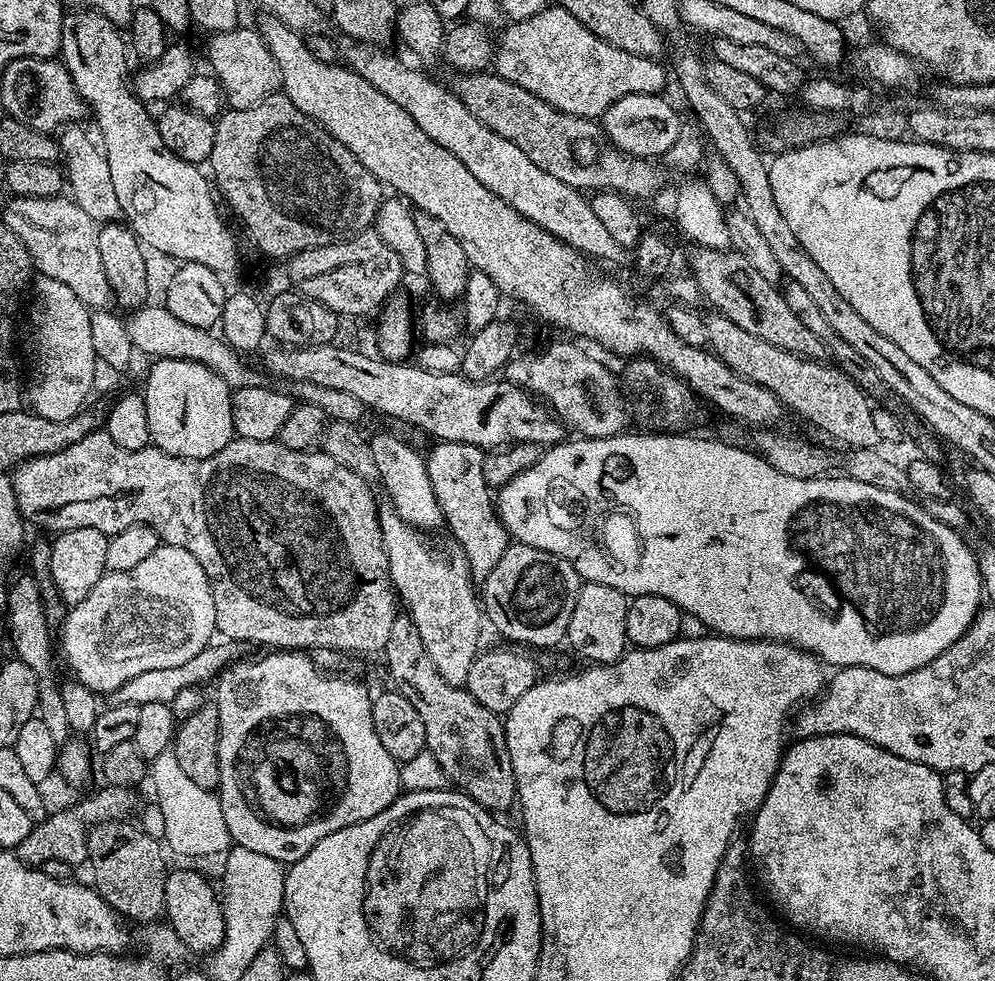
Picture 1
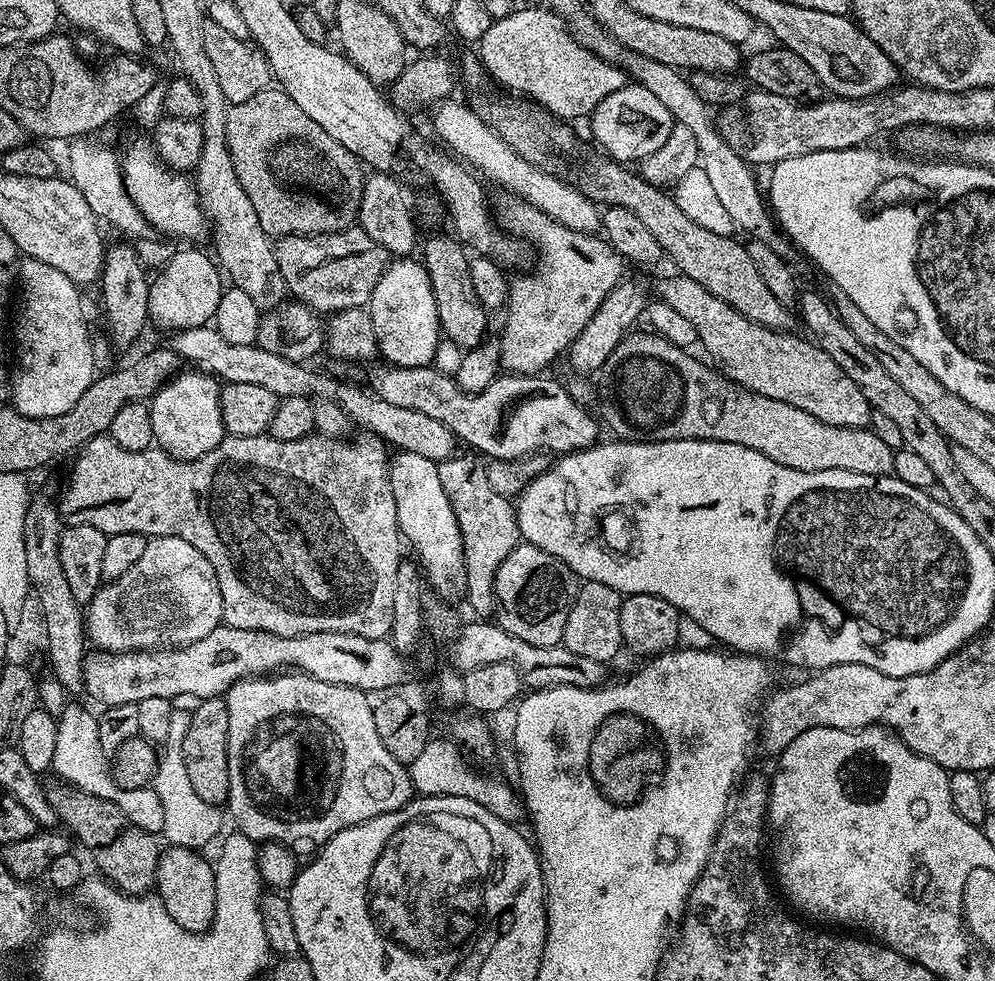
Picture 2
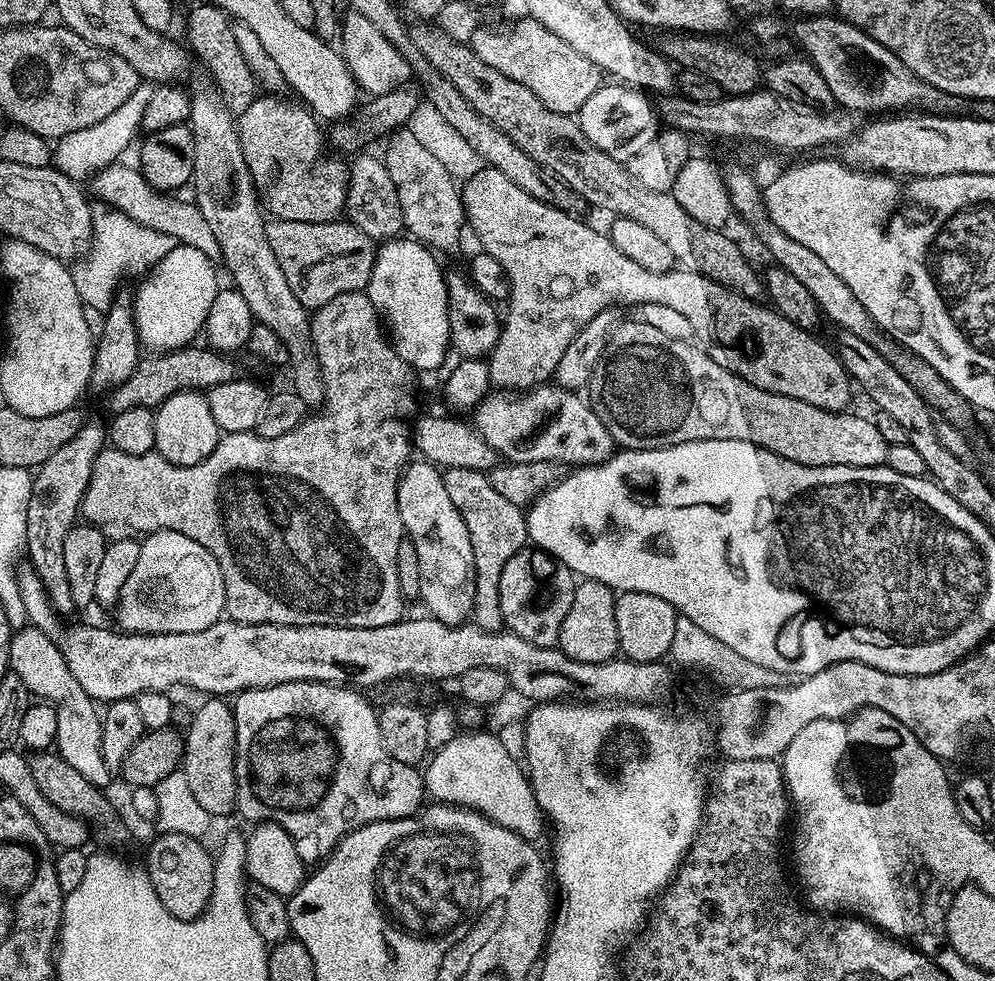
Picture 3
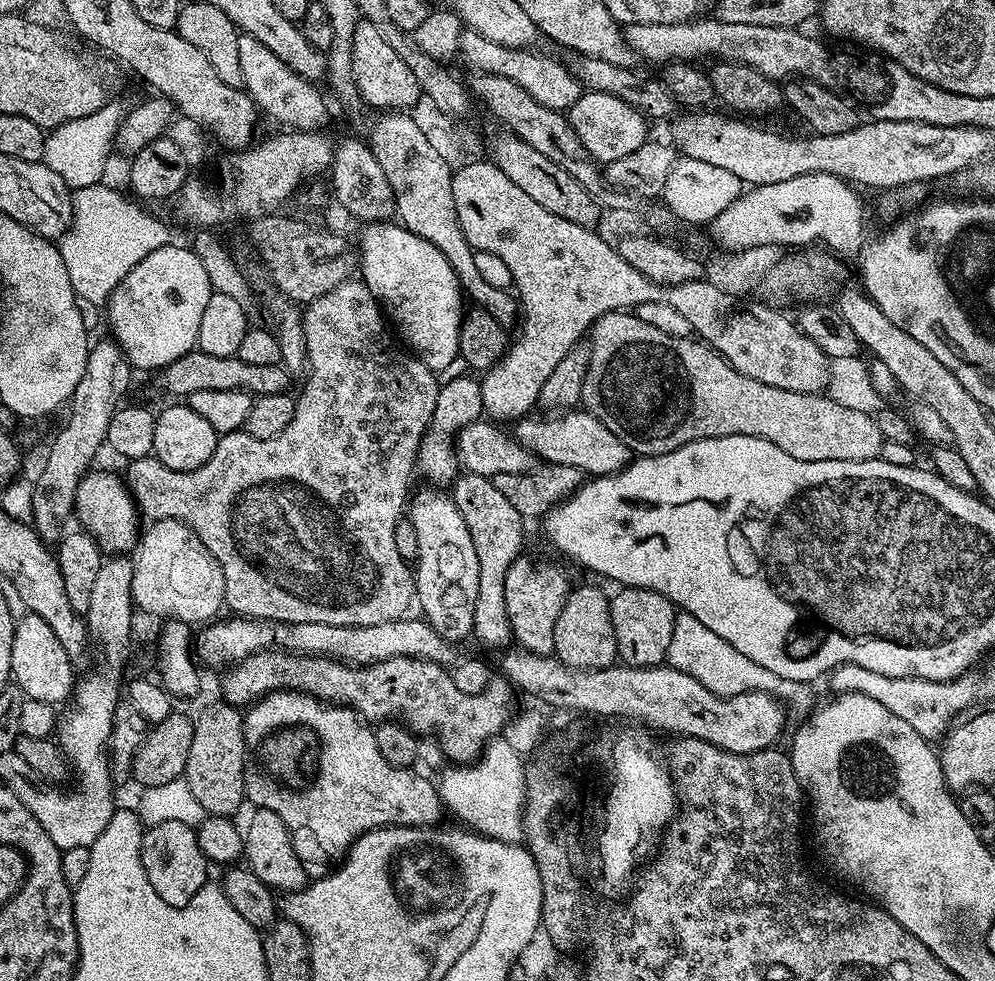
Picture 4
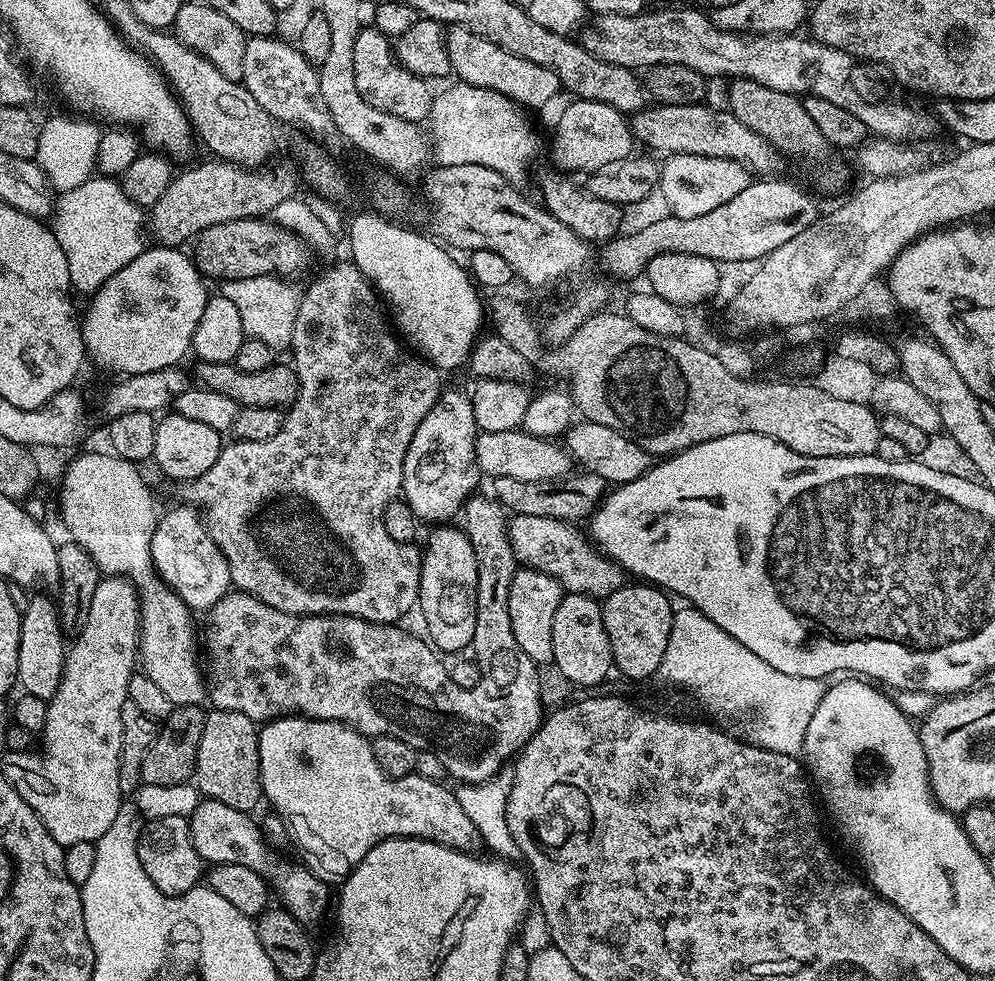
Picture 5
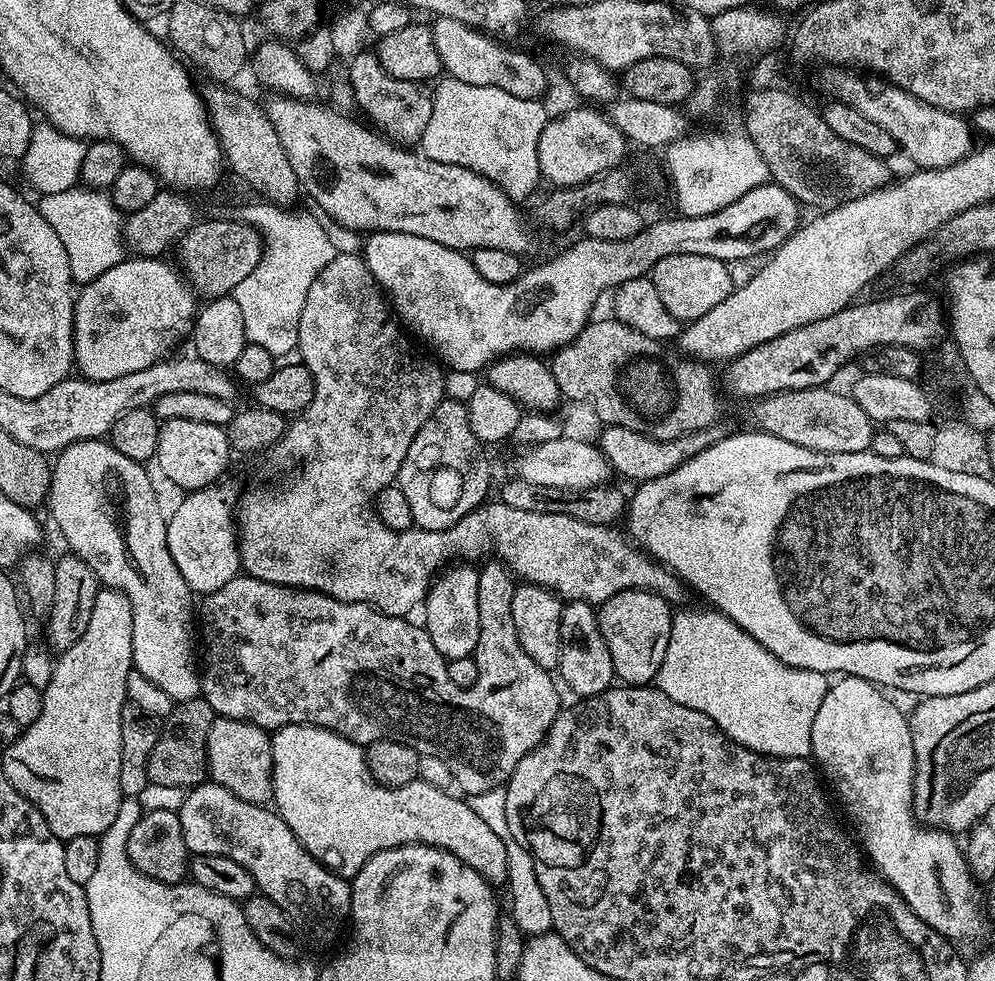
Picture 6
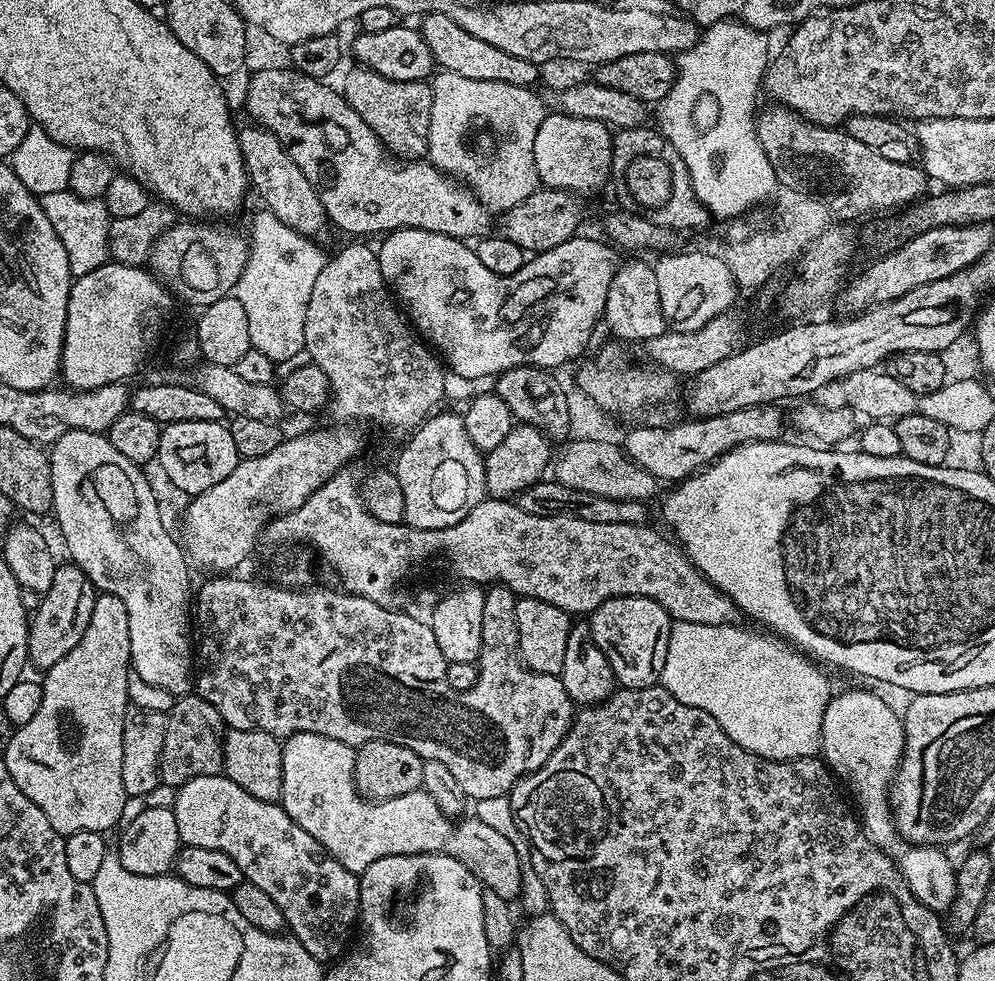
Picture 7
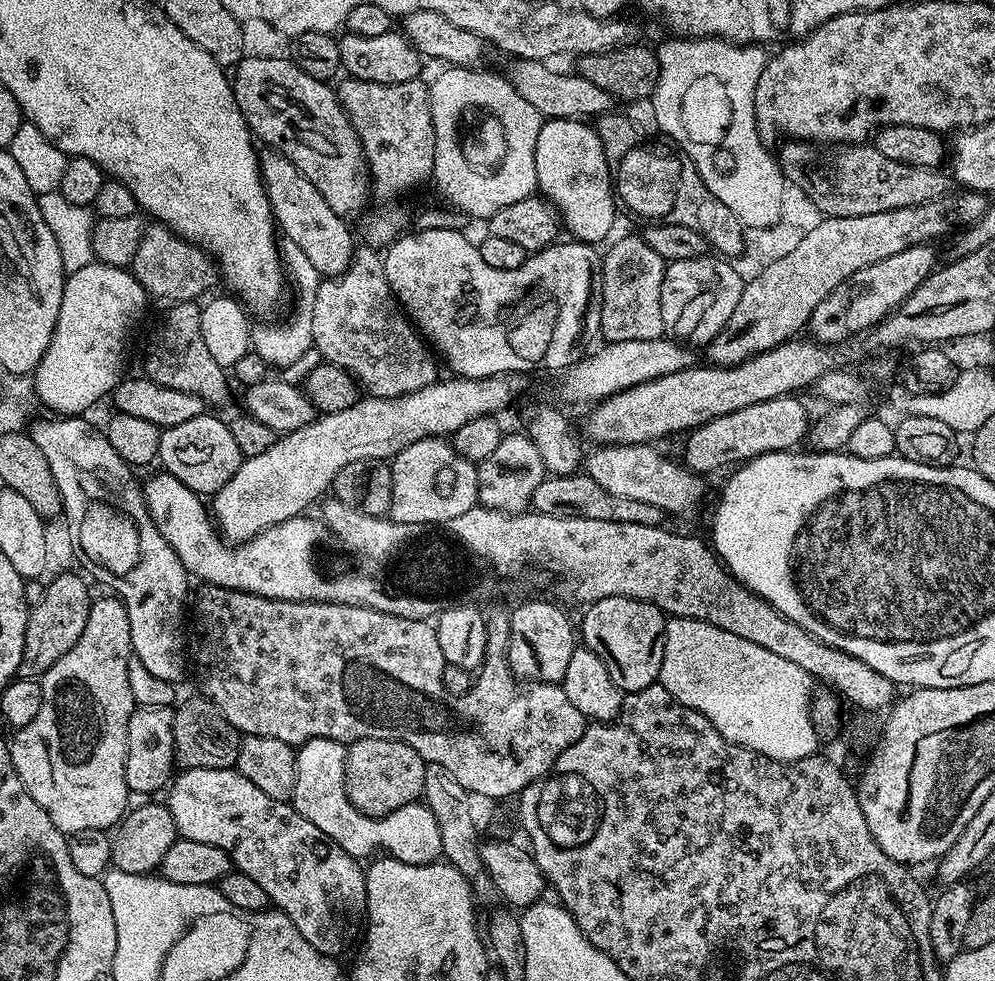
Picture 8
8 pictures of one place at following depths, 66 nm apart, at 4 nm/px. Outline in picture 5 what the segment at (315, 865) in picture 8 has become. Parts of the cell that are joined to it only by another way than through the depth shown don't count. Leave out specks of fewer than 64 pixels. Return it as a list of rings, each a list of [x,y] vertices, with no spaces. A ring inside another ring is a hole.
[[[201,799],[199,806],[188,817],[194,850],[198,850],[201,861],[209,865],[234,862],[238,866],[250,866],[250,870],[254,870],[268,881],[275,895],[276,892],[280,895],[279,903],[287,908],[295,920],[305,926],[313,926],[312,924],[318,923],[323,918],[327,908],[329,911],[330,896],[328,900],[327,888],[329,885],[303,863],[291,864],[288,860],[279,860],[272,853],[271,846],[264,841],[259,826],[251,820],[252,818],[249,813],[234,810],[234,806],[226,806],[226,802]]]

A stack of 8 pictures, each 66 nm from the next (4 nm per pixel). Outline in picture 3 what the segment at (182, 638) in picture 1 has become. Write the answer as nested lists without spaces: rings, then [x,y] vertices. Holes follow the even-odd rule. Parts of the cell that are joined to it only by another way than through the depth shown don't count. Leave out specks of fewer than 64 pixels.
[[[178,530],[147,533],[140,540],[138,562],[130,573],[130,578],[126,578],[126,586],[122,586],[122,594],[116,610],[116,616],[120,619],[118,628],[124,634],[153,636],[154,634],[190,634],[198,630],[206,630],[225,615],[224,583],[218,558],[214,558],[214,554],[206,550],[206,546],[198,546],[194,538],[186,538],[186,534]]]

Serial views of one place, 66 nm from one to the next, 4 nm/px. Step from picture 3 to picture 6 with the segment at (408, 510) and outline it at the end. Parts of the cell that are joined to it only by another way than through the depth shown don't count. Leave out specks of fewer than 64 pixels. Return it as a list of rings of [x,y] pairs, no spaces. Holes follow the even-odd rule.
[[[460,562],[443,569],[433,579],[432,587],[424,598],[422,627],[430,634],[430,642],[447,661],[466,658],[475,653],[478,646],[480,623],[478,622],[478,578],[479,571],[471,563]]]

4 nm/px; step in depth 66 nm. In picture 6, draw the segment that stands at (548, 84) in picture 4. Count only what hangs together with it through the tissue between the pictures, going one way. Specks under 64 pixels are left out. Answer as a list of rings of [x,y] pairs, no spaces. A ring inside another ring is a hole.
[[[437,16],[430,27],[434,34],[434,46],[438,49],[440,67],[451,79],[470,82],[470,86],[498,86],[498,90],[506,90],[506,94],[514,94],[517,98],[540,100],[543,97],[543,92],[548,88],[548,76],[530,53],[507,48],[504,45],[507,43],[454,18]]]

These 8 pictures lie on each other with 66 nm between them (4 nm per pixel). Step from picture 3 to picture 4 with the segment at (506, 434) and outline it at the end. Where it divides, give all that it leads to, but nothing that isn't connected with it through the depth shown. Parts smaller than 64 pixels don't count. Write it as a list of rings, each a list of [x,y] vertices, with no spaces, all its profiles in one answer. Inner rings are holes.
[[[564,410],[559,414],[544,414],[548,416],[536,415],[515,421],[514,435],[526,451],[541,461],[578,466],[578,470],[595,478],[621,472],[634,459],[634,453],[628,449],[626,442],[622,442],[618,434],[610,434],[610,430],[606,430],[606,426],[602,426],[602,422],[598,422],[598,418],[594,418],[589,412]]]

